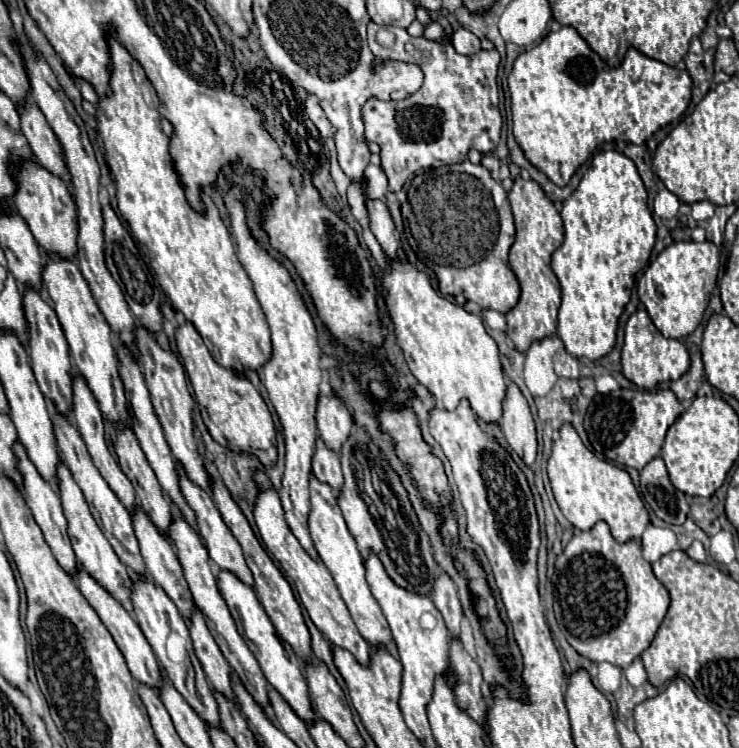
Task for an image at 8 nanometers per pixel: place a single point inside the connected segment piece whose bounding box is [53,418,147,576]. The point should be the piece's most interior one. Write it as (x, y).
(113, 519)

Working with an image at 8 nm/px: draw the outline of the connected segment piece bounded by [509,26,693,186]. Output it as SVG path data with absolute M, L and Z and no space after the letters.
M563 26L549 32L541 44L523 52L513 64L509 74L513 132L531 164L545 172L557 186L565 186L597 146L617 138L633 144L645 144L659 128L679 120L689 106L691 86L693 82L687 70L667 66L635 48L627 50L619 68L609 68L573 26Z

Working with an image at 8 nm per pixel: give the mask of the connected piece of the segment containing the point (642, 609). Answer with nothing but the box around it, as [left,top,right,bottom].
[555,520,669,668]

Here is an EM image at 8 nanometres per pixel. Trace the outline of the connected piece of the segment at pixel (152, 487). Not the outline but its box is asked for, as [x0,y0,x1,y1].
[115,428,173,536]

